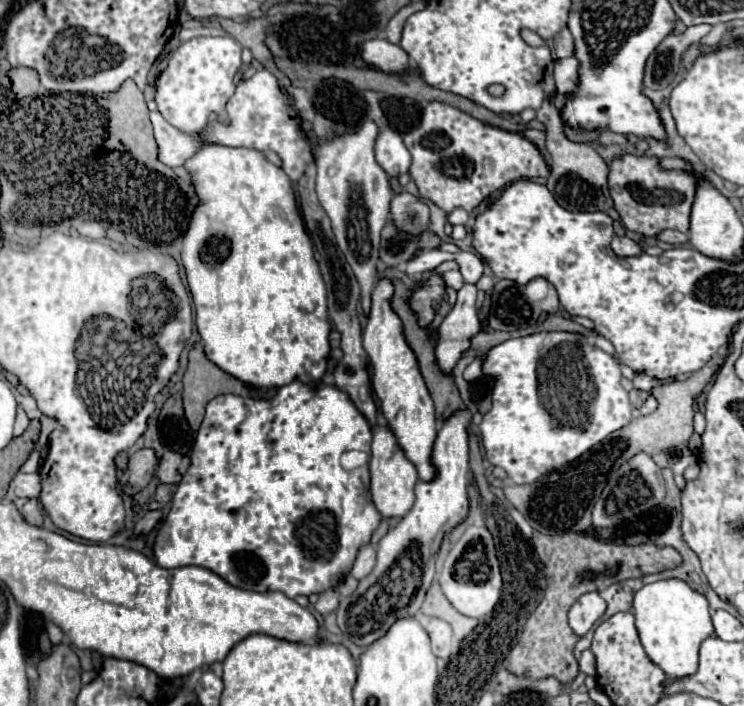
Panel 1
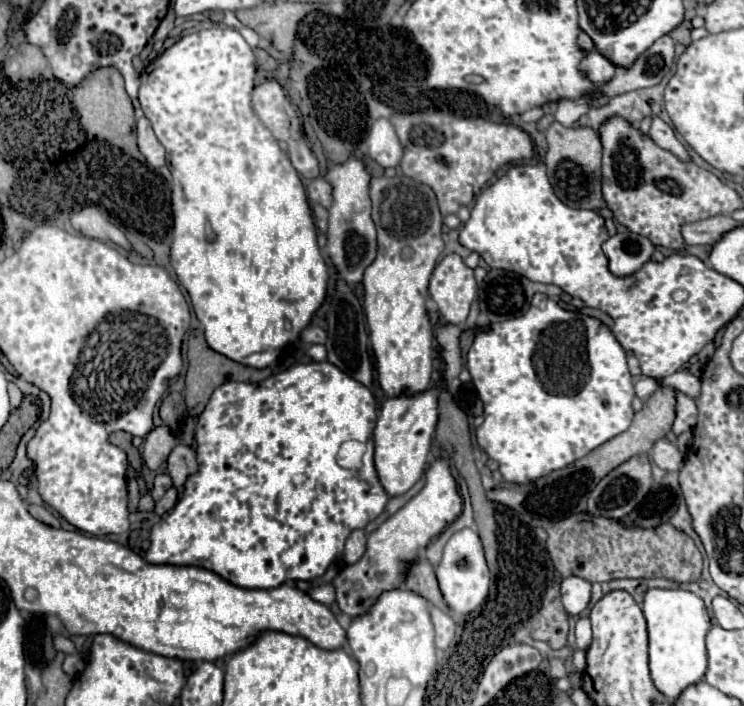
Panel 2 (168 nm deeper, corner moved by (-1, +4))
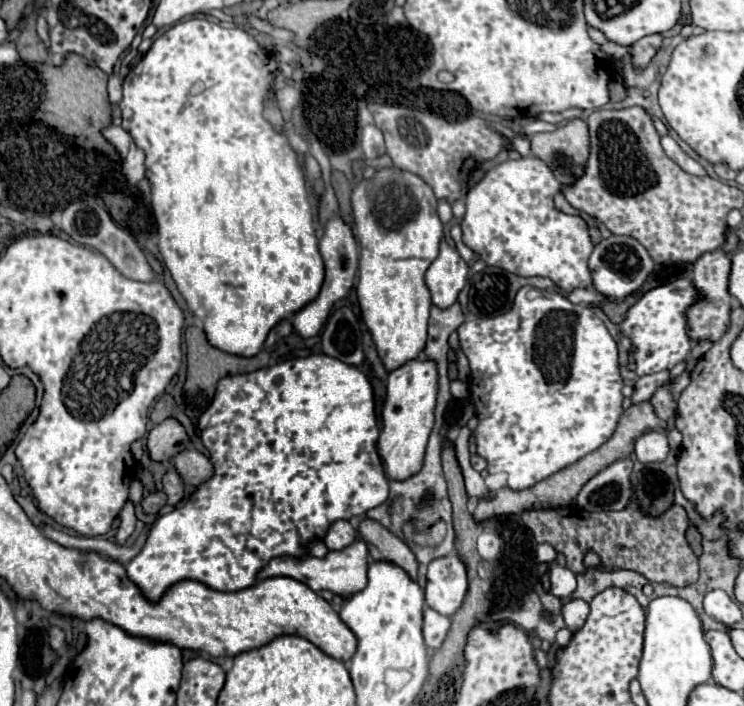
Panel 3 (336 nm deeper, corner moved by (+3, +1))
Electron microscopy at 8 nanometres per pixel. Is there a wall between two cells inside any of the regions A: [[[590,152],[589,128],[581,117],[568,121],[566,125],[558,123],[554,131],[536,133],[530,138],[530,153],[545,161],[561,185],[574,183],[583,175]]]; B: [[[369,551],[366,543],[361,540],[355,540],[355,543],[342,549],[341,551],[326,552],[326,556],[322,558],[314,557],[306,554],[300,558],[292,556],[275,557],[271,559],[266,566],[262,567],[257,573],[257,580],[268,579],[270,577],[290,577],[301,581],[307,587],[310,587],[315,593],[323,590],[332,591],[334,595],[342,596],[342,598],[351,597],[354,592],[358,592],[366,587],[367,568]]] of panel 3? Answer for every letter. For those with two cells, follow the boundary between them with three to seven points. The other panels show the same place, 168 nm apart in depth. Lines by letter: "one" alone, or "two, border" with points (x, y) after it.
A: one
B: one

